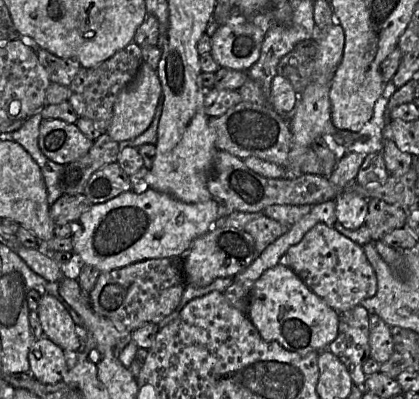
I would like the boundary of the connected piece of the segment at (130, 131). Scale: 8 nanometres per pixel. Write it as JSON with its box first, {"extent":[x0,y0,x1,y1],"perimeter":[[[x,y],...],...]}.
{"extent":[107,63,162,143],"perimeter":[[[143,63],[135,78],[120,91],[107,134],[119,143],[138,137],[151,125],[161,95],[162,86],[157,71]]]}

